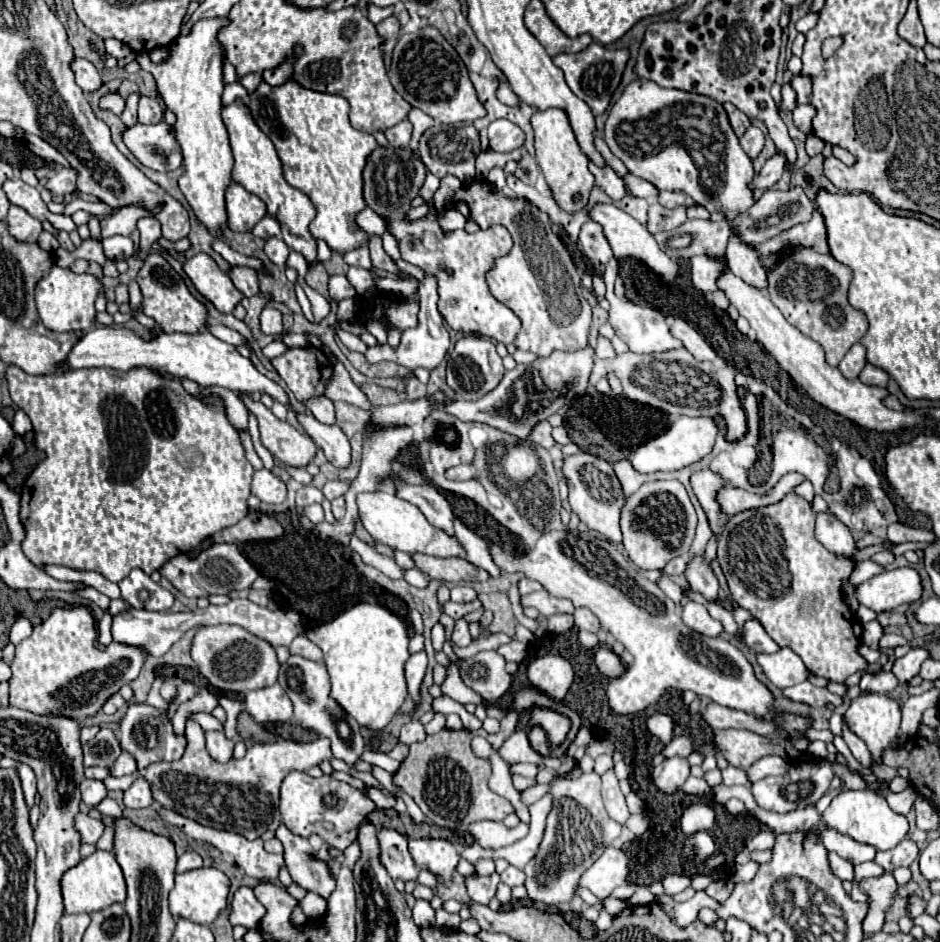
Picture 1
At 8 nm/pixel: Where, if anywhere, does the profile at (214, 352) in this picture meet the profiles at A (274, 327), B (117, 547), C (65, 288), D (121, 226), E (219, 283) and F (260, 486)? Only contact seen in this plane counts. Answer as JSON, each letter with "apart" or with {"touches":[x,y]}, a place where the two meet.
{"A":"apart","B":{"touches":[106,367]},"C":{"touches":[89,329]},"D":"apart","E":"apart","F":"apart"}

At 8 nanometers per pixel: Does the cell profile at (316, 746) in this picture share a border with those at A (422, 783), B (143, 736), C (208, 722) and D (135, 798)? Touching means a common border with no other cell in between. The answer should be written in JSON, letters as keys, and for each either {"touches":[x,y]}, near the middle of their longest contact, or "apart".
{"A":"apart","B":{"touches":[170,761]},"C":{"touches":[198,723]},"D":{"touches":[149,788]}}

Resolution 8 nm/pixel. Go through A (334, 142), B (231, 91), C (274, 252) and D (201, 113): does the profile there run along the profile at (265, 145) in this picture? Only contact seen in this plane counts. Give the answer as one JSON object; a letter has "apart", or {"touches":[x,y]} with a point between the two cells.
{"A":{"touches":[282,169]},"B":{"touches":[234,102]},"C":{"touches":[285,243]},"D":{"touches":[228,143]}}

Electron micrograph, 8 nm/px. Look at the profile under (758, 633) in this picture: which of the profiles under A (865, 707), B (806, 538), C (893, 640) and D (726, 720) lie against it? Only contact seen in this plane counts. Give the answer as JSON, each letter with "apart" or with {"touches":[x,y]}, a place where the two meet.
{"A":"apart","B":{"touches":[767,632]},"C":"apart","D":"apart"}

